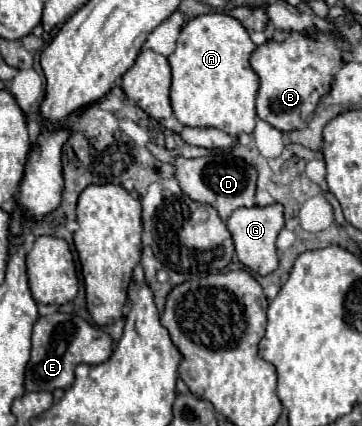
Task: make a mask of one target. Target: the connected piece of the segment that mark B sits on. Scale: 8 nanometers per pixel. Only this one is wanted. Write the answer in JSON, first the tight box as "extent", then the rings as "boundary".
{"extent":[252,31,344,133],"boundary":[[[288,31],[284,43],[268,41],[252,53],[252,69],[260,79],[260,89],[256,97],[258,117],[282,133],[290,133],[302,127],[320,103],[320,95],[328,91],[332,75],[344,65],[340,45],[332,33],[318,33],[314,37],[302,35],[298,31]]]}

